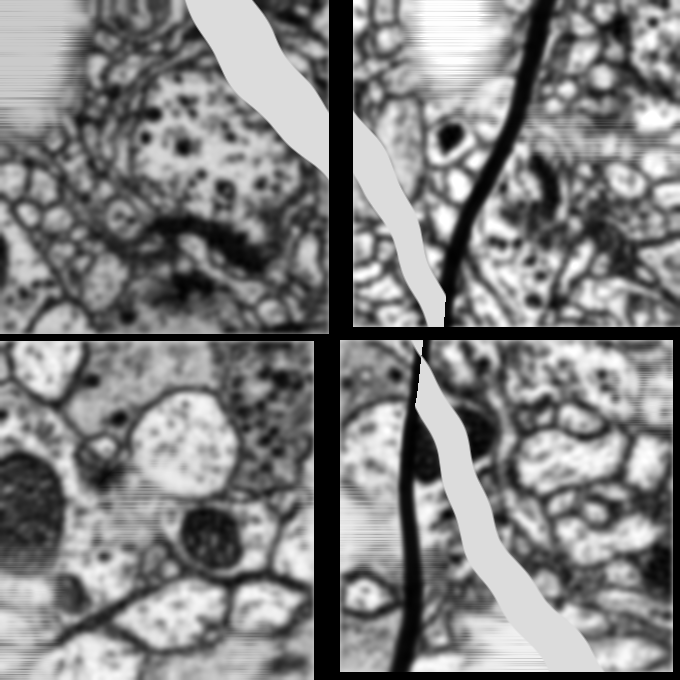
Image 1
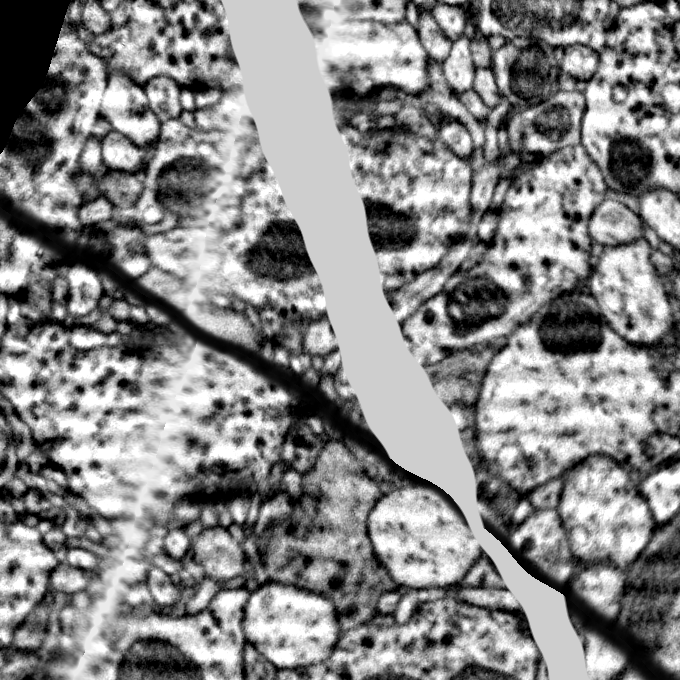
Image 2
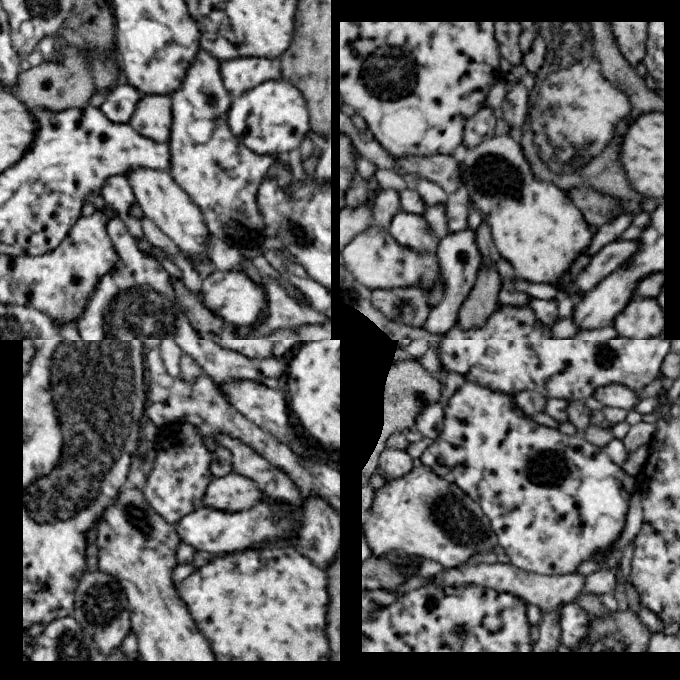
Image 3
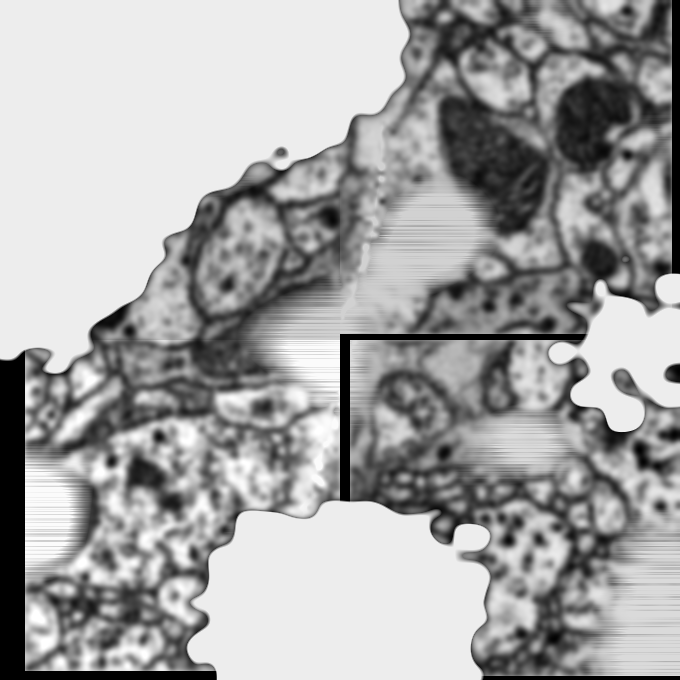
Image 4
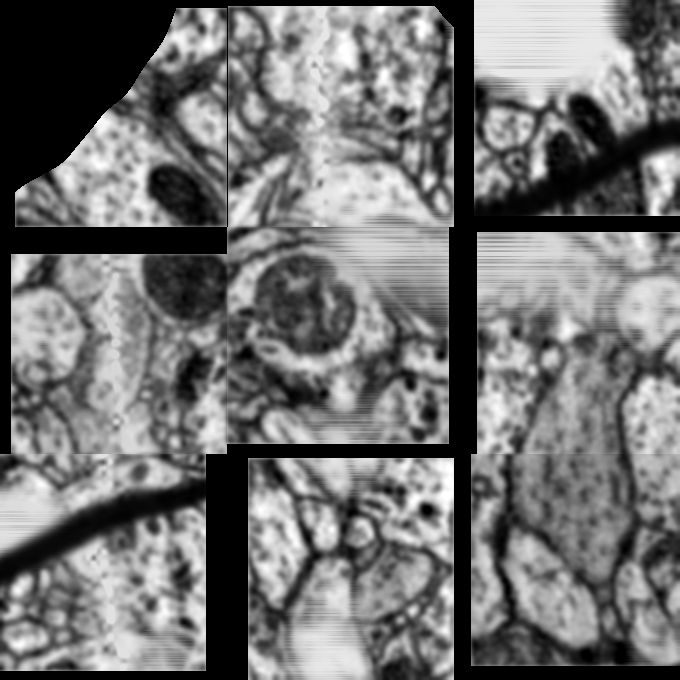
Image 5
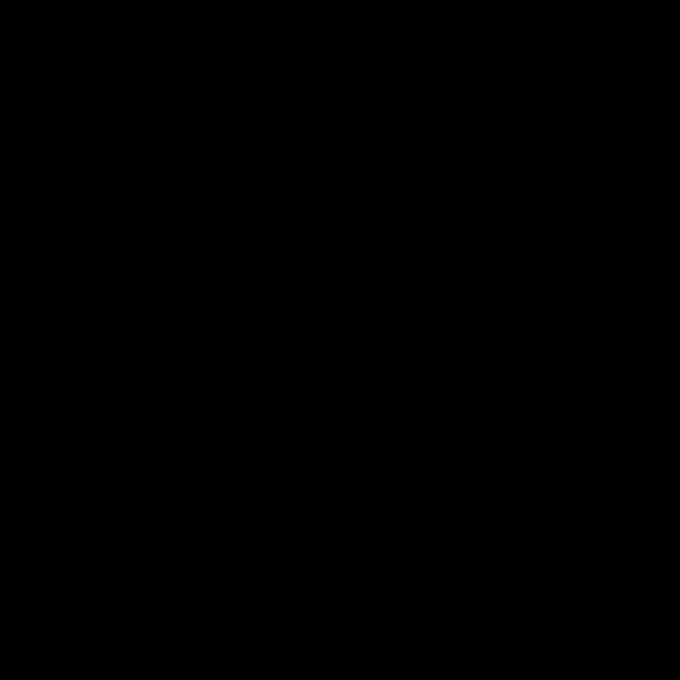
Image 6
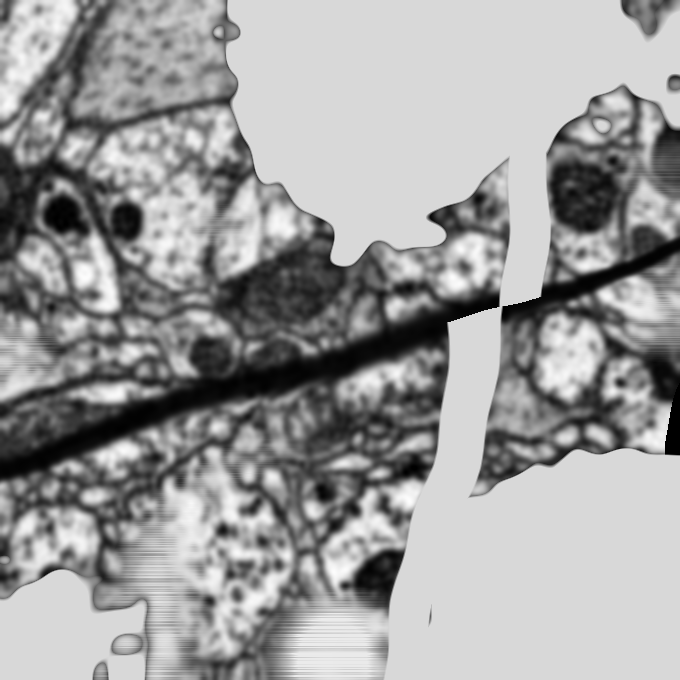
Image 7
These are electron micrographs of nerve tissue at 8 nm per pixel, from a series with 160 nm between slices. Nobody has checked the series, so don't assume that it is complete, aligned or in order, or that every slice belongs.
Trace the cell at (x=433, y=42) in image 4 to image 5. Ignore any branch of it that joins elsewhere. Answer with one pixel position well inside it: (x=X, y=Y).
(x=296, y=439)

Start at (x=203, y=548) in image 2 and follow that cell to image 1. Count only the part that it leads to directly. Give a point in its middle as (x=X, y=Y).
(x=101, y=284)

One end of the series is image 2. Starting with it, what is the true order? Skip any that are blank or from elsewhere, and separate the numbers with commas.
2, 1, 4, 7, 3, 5

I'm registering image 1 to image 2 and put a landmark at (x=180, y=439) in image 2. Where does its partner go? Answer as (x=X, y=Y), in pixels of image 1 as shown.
(x=191, y=188)

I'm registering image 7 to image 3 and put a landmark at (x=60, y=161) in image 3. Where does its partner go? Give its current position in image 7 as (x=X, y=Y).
(x=426, y=278)

